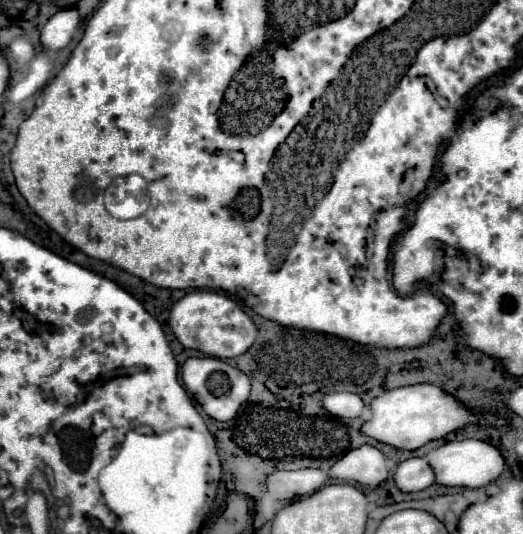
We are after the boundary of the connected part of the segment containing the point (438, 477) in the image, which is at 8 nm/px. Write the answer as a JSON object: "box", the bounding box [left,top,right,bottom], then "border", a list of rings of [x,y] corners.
{"box":[425,439,505,487],"border":[[[477,439],[449,441],[439,449],[429,451],[425,459],[435,473],[435,483],[445,487],[485,487],[487,483],[495,481],[505,467],[503,455],[493,445]]]}

